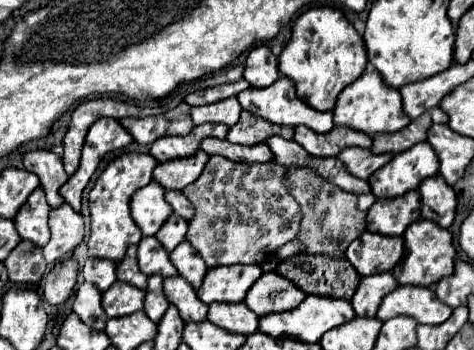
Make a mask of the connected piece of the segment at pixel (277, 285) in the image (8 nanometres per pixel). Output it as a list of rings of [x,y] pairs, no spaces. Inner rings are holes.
[[[263,273],[263,277],[247,291],[245,303],[261,317],[267,313],[295,309],[305,297],[307,295],[285,277],[279,277],[277,273]]]

